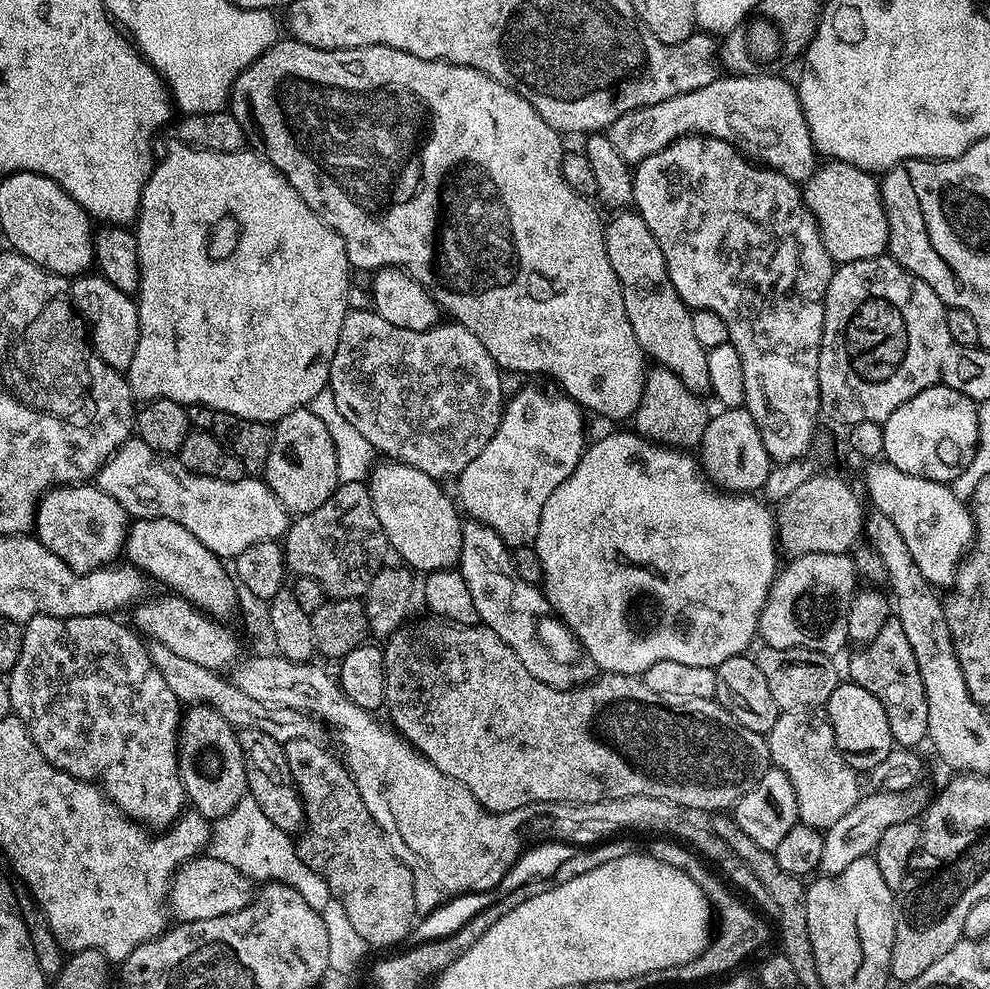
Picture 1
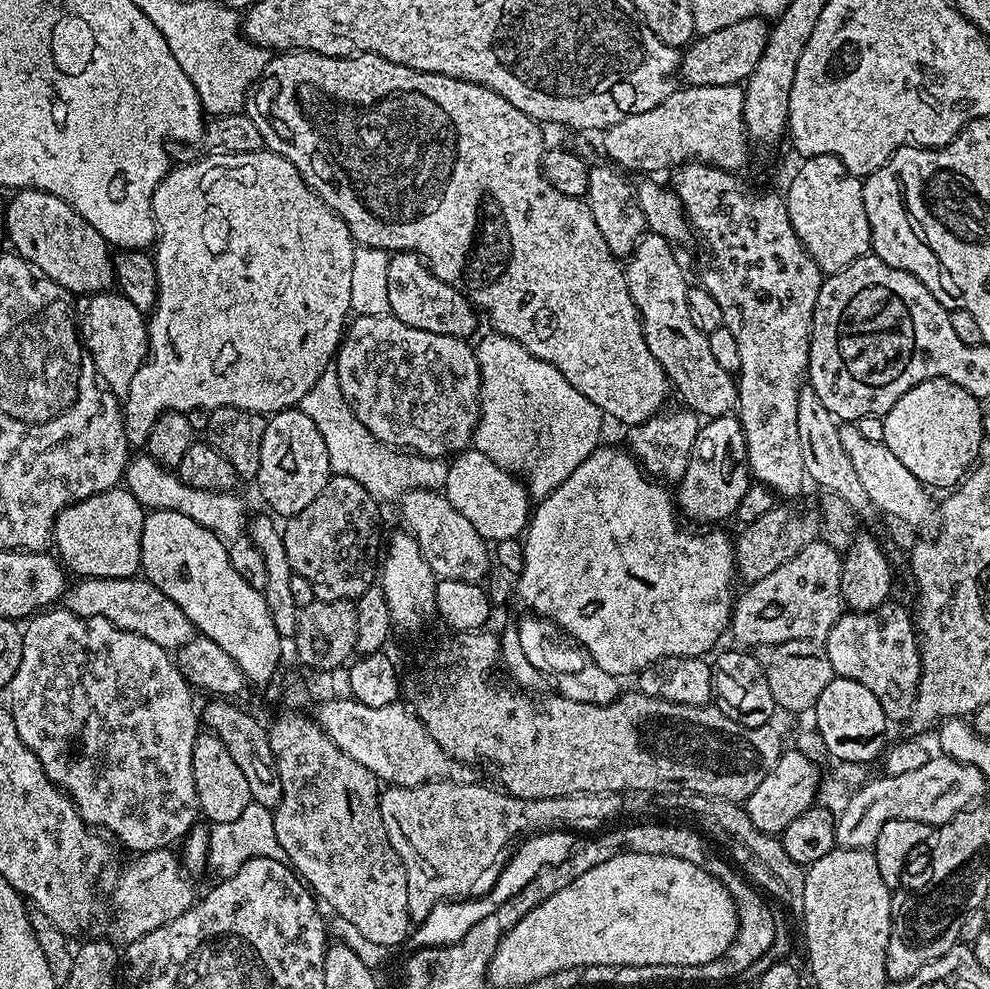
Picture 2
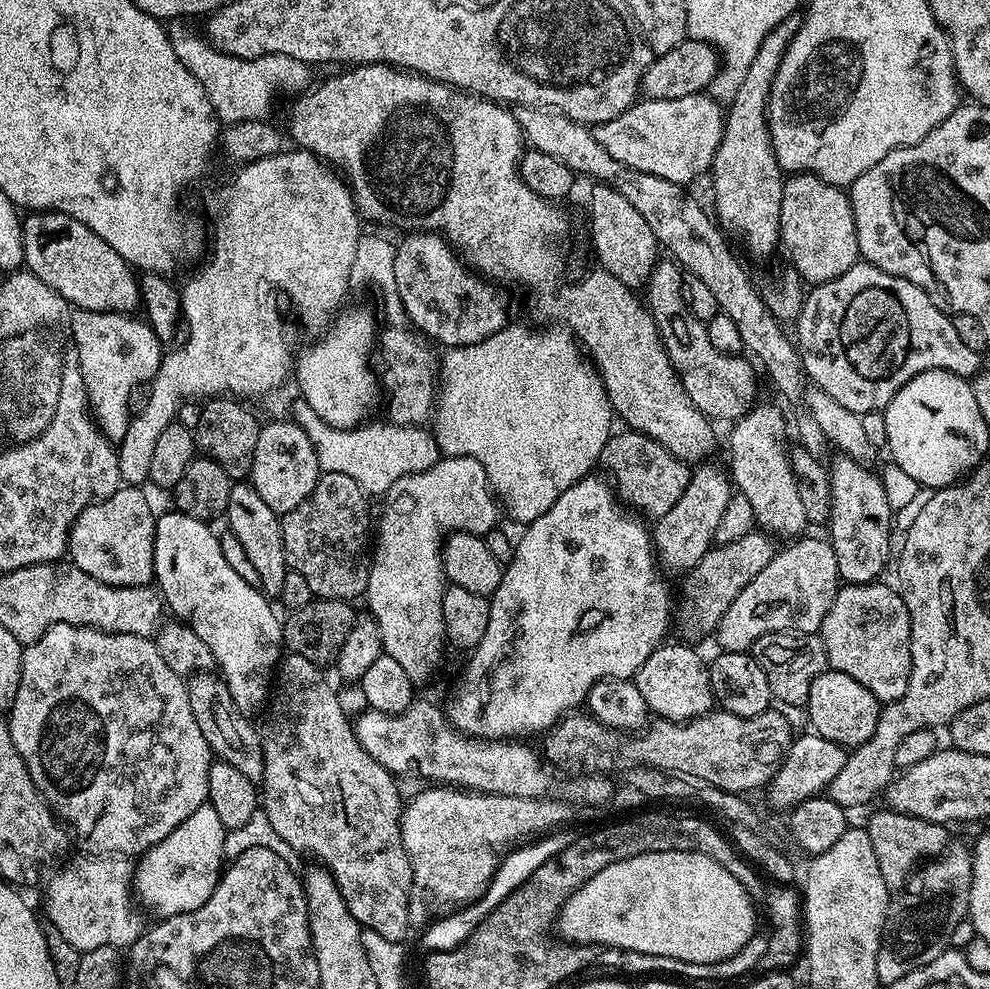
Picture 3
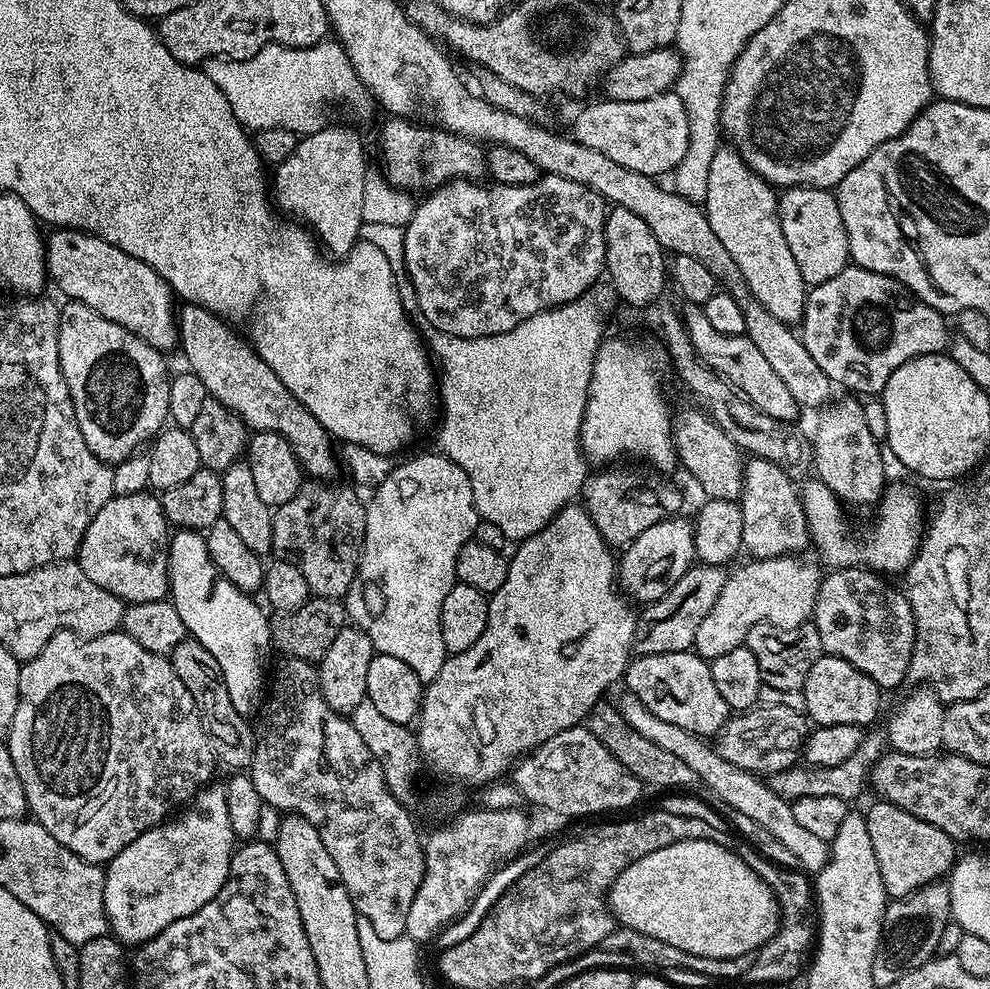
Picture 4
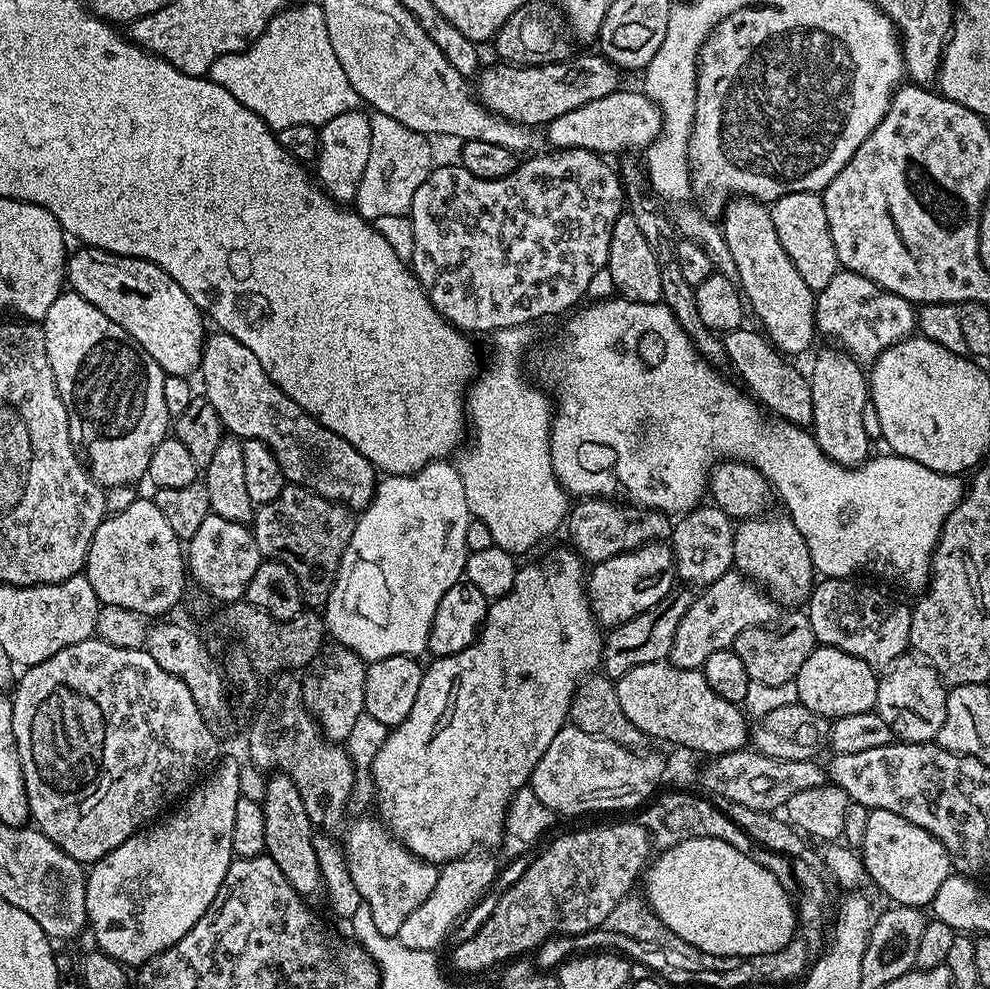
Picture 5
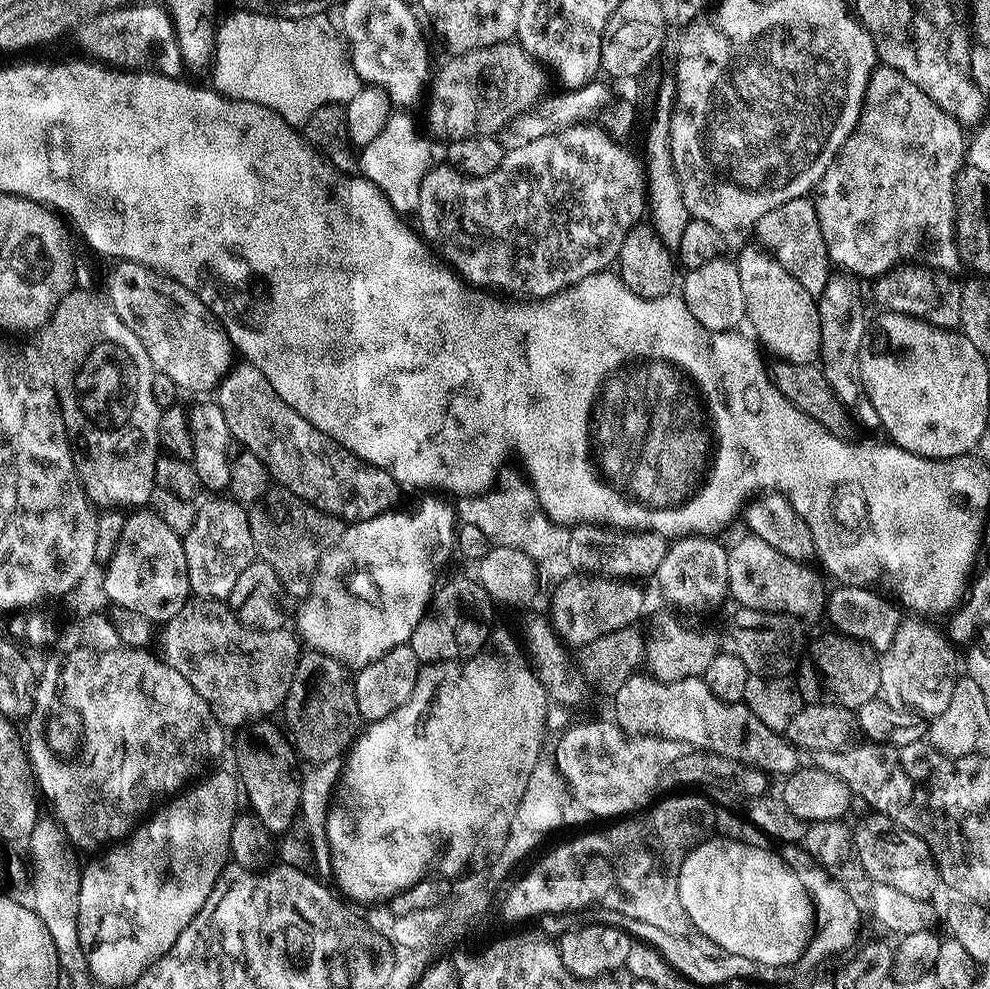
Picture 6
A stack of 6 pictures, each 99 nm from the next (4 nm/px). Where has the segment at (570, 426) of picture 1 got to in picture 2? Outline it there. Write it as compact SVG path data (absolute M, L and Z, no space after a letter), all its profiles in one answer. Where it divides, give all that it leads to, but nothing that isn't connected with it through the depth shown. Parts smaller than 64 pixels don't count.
M475 450L461 451L449 463L448 470L445 486L442 489L443 495L447 496L450 506L454 506L454 510L458 510L458 514L470 518L470 526L474 526L474 530L478 530L478 534L485 542L514 539L527 529L530 519L530 497L528 489L513 473L507 472L505 468L499 468L497 464L490 462L490 458L486 458L486 454Z

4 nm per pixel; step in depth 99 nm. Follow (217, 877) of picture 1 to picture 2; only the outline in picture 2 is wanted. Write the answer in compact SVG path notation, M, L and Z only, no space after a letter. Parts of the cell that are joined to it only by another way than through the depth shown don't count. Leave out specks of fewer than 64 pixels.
M166 848L141 852L121 870L112 888L112 908L116 911L116 932L124 942L142 938L150 930L158 930L158 926L166 926L166 922L178 918L196 903L198 893L187 880L181 857L174 853Z

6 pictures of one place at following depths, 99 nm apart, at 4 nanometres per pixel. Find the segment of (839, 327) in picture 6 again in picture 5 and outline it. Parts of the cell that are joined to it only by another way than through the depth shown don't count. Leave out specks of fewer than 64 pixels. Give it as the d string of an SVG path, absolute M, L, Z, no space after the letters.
M836 348L822 349L812 364L810 383L814 414L810 431L816 437L820 449L831 460L844 468L854 468L863 464L870 456L870 441L862 423L862 410L866 410L870 403L870 380L856 357Z

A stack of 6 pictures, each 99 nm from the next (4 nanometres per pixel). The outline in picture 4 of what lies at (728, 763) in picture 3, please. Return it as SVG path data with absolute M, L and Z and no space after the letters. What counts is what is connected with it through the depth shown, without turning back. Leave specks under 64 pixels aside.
M765 704L743 714L733 715L715 737L714 747L726 762L770 778L776 772L793 767L801 759L809 731L809 721L801 709Z

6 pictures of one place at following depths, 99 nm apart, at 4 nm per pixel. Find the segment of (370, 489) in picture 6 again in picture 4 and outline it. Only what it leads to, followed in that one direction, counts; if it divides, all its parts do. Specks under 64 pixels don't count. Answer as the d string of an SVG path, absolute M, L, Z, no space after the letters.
M185 303L183 307L184 309L181 312L179 309L178 312L178 348L179 351L184 351L190 371L198 378L202 378L202 386L206 386L209 397L222 402L222 406L238 414L240 421L247 424L253 433L273 432L286 438L286 442L290 442L294 454L300 459L301 469L309 477L325 482L331 481L335 477L332 475L336 472L336 462L338 466L338 452L336 448L332 449L333 437L328 435L327 430L318 422L318 418L314 418L310 410L306 410L292 397L290 390L282 386L278 374L274 374L274 370L270 370L270 366L266 366L266 362L262 362L262 358L257 356L251 343L247 339L239 340L221 317L197 304Z

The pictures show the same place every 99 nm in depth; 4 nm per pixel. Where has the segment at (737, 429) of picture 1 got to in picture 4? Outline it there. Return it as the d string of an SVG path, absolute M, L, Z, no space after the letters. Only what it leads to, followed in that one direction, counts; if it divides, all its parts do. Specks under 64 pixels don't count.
M680 514L650 526L650 530L642 530L642 534L631 540L621 551L624 553L618 556L618 584L625 597L641 600L644 606L662 598L662 594L666 594L666 590L670 590L670 586L674 586L674 582L678 582L678 578L692 567L696 560L695 541L693 521L683 520Z

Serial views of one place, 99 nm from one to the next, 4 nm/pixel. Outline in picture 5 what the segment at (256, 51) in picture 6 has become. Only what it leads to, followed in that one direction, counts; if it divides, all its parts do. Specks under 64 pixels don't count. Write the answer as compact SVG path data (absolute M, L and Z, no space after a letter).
M316 2L304 4L301 8L290 6L280 12L245 52L226 54L215 60L210 79L222 86L222 90L230 90L230 94L234 94L234 98L238 98L238 102L246 106L246 110L254 110L254 114L258 114L258 118L262 118L262 122L266 122L273 130L307 124L319 126L330 122L330 118L338 118L338 114L357 111L362 104L360 96L346 78L346 73L334 54L326 28L326 18L321 5Z

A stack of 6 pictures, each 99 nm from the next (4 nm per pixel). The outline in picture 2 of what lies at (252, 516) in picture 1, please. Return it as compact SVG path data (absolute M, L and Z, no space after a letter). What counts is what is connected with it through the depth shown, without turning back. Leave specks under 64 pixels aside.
M136 454L129 459L123 483L145 510L174 510L178 514L186 514L186 518L194 518L198 526L206 526L206 530L215 532L221 538L241 535L250 519L250 512L244 509L243 498L236 496L235 491L195 489L194 486L184 484L175 471L163 468L153 456L147 454Z

